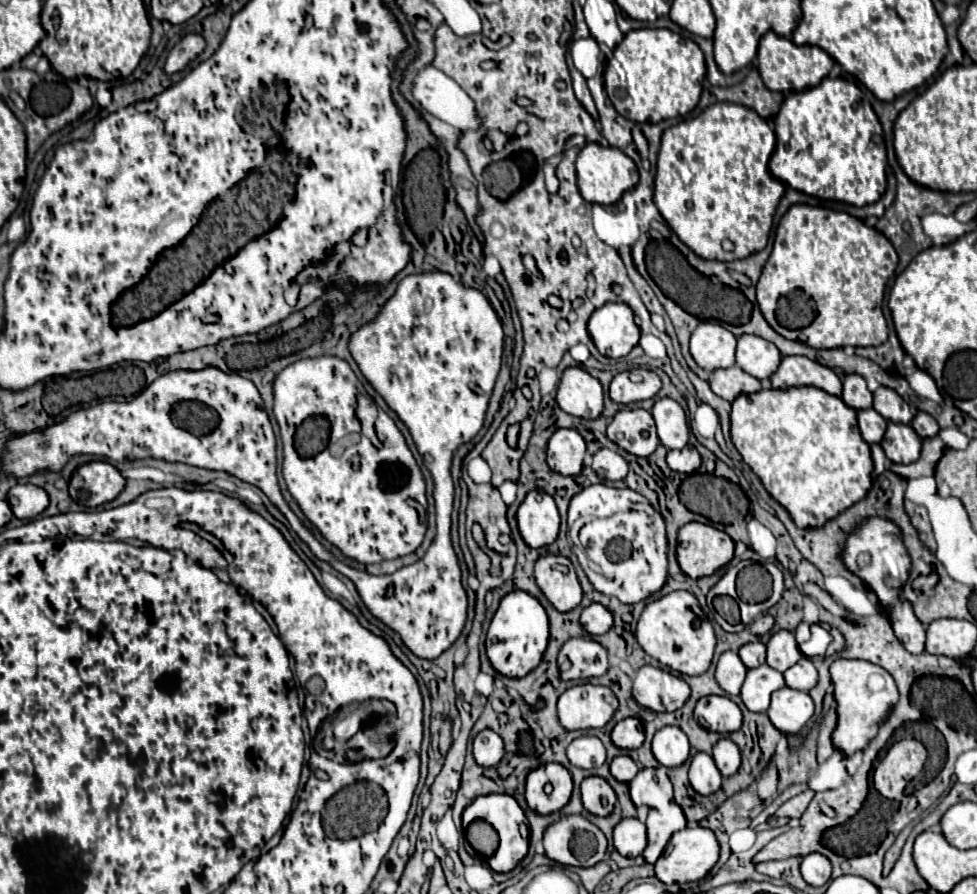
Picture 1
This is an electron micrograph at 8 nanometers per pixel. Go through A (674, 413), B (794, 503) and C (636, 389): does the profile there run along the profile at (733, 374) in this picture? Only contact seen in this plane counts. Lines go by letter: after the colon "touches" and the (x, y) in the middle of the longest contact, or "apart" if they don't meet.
A: apart
B: touches (747, 394)
C: apart

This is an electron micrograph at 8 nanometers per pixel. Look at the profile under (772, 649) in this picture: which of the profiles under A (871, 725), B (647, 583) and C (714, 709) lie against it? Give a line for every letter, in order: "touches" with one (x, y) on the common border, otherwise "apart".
A: apart
B: apart
C: apart

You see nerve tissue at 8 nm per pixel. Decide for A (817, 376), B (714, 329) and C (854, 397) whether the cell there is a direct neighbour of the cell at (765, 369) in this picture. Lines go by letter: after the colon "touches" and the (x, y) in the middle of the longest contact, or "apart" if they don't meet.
A: touches (777, 368)
B: touches (735, 351)
C: apart

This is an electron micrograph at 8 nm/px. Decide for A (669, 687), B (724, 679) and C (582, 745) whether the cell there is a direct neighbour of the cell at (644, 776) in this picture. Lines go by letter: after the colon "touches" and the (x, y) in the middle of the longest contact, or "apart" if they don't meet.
A: apart
B: apart
C: apart

